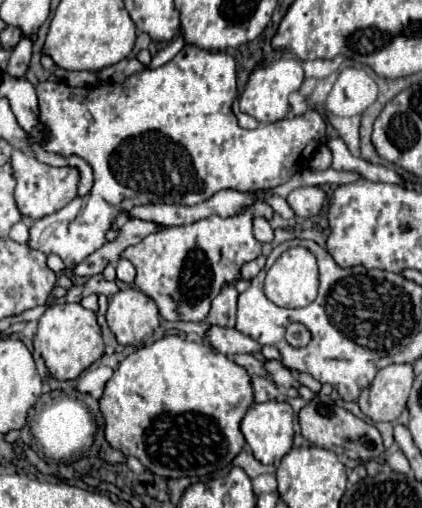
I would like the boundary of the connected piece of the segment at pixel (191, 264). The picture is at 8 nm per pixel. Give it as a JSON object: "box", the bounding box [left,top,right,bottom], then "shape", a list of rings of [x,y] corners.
{"box":[121,200,273,322],"shape":[[[259,200],[239,216],[209,216],[195,224],[163,228],[139,244],[125,248],[121,258],[127,258],[135,266],[135,286],[155,300],[161,318],[171,322],[203,322],[211,300],[219,294],[223,284],[235,284],[239,268],[261,256],[261,242],[253,236],[253,216],[265,216],[269,220],[273,208],[265,200]]]}

